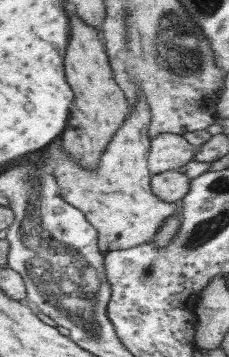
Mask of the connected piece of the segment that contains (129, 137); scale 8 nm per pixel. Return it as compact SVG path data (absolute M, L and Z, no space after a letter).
M137 96L135 108L132 108L129 118L116 132L116 136L109 143L104 155L101 156L101 165L97 171L83 169L77 162L71 160L69 154L61 154L59 158L46 154L43 160L43 164L50 166L50 168L52 165L57 165L53 173L59 181L61 197L69 201L69 204L72 204L75 208L80 208L88 217L88 221L97 228L100 236L100 249L104 254L109 251L135 248L151 242L157 236L157 232L161 230L161 226L165 224L165 220L183 210L179 208L179 202L163 200L152 189L154 174L149 169L150 152L152 151L152 136L149 133L149 127L152 126L152 109L149 108L147 101L149 100Z

